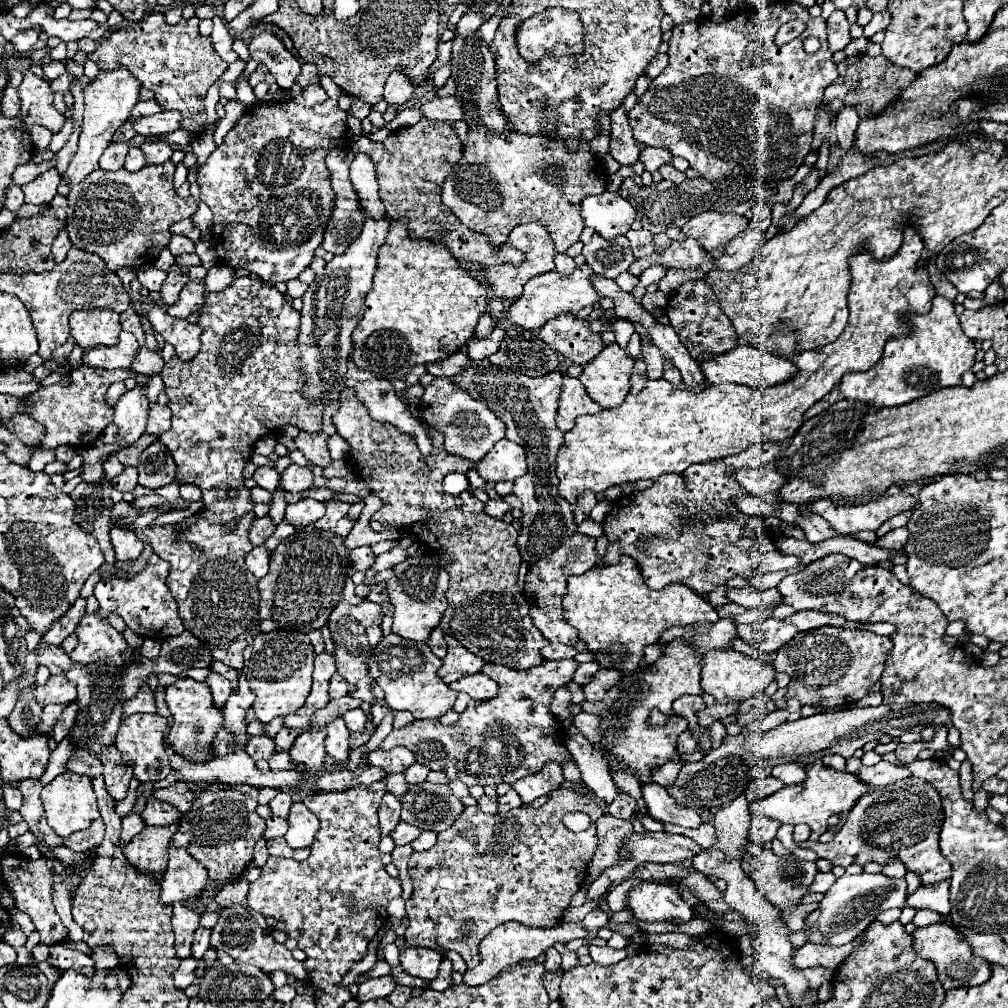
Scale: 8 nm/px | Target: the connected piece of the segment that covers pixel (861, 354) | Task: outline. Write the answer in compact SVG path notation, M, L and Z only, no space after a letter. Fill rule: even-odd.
M905 226L903 246L897 252L897 256L893 256L891 260L875 262L873 256L869 256L869 252L865 250L859 250L851 256L851 276L853 276L851 292L849 292L851 316L849 316L849 324L845 332L833 344L805 350L805 352L795 352L797 336L791 330L773 332L773 336L765 342L767 346L765 350L769 350L769 354L789 358L799 368L799 374L785 384L777 384L767 390L757 390L757 388L753 390L753 388L743 388L737 384L717 384L717 386L707 386L703 392L695 394L693 390L685 388L685 384L683 388L677 390L667 380L661 378L661 380L649 380L637 396L627 394L625 402L613 410L601 410L591 416L579 416L571 432L565 432L563 444L557 454L557 478L559 478L561 498L567 500L569 504L575 504L579 494L583 494L585 490L593 490L599 494L615 484L637 482L637 480L657 480L665 472L681 474L691 464L727 458L727 456L739 454L747 450L749 446L765 442L765 440L783 442L783 440L793 438L793 434L801 426L801 416L817 400L829 394L831 388L839 384L839 380L843 378L847 370L859 370L859 372L869 370L881 358L883 346L889 338L909 334L905 316L925 314L931 308L935 288L929 282L927 270L925 268L917 270L921 250L923 250L923 242L917 240L911 226Z

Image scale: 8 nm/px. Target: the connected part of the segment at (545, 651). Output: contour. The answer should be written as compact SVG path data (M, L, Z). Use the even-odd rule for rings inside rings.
M547 644L545 648L541 648L541 656L545 660L563 660L563 658L575 658L577 650L573 646L565 646L565 644Z

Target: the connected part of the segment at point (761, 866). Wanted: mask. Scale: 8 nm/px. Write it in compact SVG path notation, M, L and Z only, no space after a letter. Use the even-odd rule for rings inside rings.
M761 850L759 856L755 856L749 862L749 876L755 882L757 890L781 912L795 908L799 904L799 900L809 892L809 886L813 882L817 874L817 866L815 862L803 862L797 860L793 854L791 856L775 856L771 850Z

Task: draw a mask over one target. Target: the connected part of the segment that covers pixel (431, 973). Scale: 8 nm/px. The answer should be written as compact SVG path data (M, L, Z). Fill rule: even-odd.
M403 948L399 960L401 960L401 968L407 974L423 978L427 982L431 982L437 976L441 964L441 956L437 952L429 952L421 948Z

